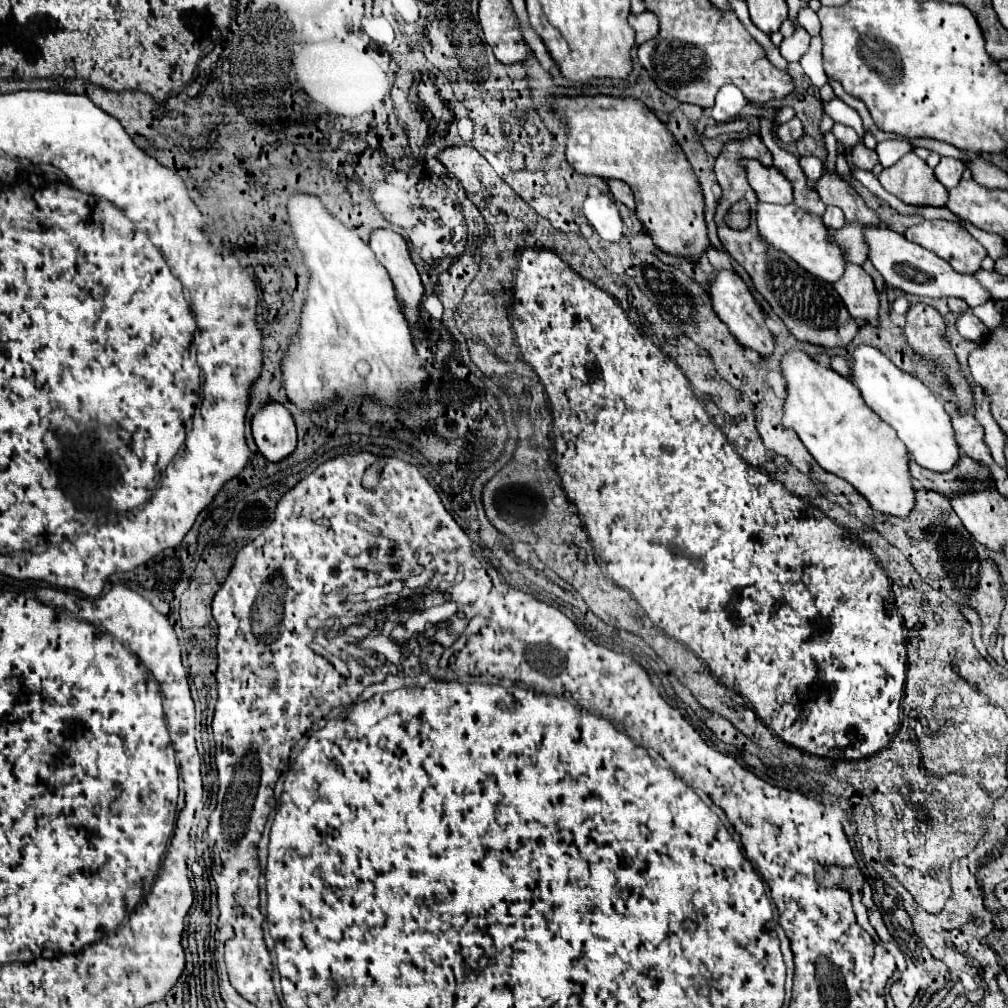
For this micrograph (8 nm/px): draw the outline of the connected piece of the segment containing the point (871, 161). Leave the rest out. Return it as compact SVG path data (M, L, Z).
M862 142L856 144L850 152L852 152L852 162L854 162L858 168L862 168L862 170L872 170L872 168L876 166L876 162L878 162L876 150L866 148Z

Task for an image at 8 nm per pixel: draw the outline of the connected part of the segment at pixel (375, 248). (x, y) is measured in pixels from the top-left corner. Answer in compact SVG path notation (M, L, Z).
M374 230L372 238L370 238L370 248L376 254L376 260L388 270L388 274L394 282L394 288L396 288L396 298L400 302L402 314L404 314L406 322L410 324L410 328L420 328L420 330L426 330L430 334L430 330L420 320L420 300L424 296L424 286L420 282L420 274L418 274L414 262L410 260L408 246L406 246L404 238L398 232L392 232L392 230Z

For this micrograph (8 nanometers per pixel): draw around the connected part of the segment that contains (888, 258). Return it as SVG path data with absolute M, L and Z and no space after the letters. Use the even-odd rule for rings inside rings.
M864 226L864 236L870 246L870 262L876 266L876 270L884 276L886 284L892 288L900 288L906 294L916 296L930 296L930 298L962 298L970 308L976 308L984 302L990 302L990 292L974 280L972 274L960 274L956 272L946 260L938 258L930 250L908 242L902 234L890 230L890 228L874 228Z

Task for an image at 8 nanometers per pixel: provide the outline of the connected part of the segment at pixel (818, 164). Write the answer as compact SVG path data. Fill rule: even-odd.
M802 156L802 158L800 158L800 166L802 166L802 170L806 172L808 186L810 186L812 190L816 190L814 184L816 184L816 182L820 180L820 176L822 176L822 160L818 160L818 158L814 158L814 156Z

